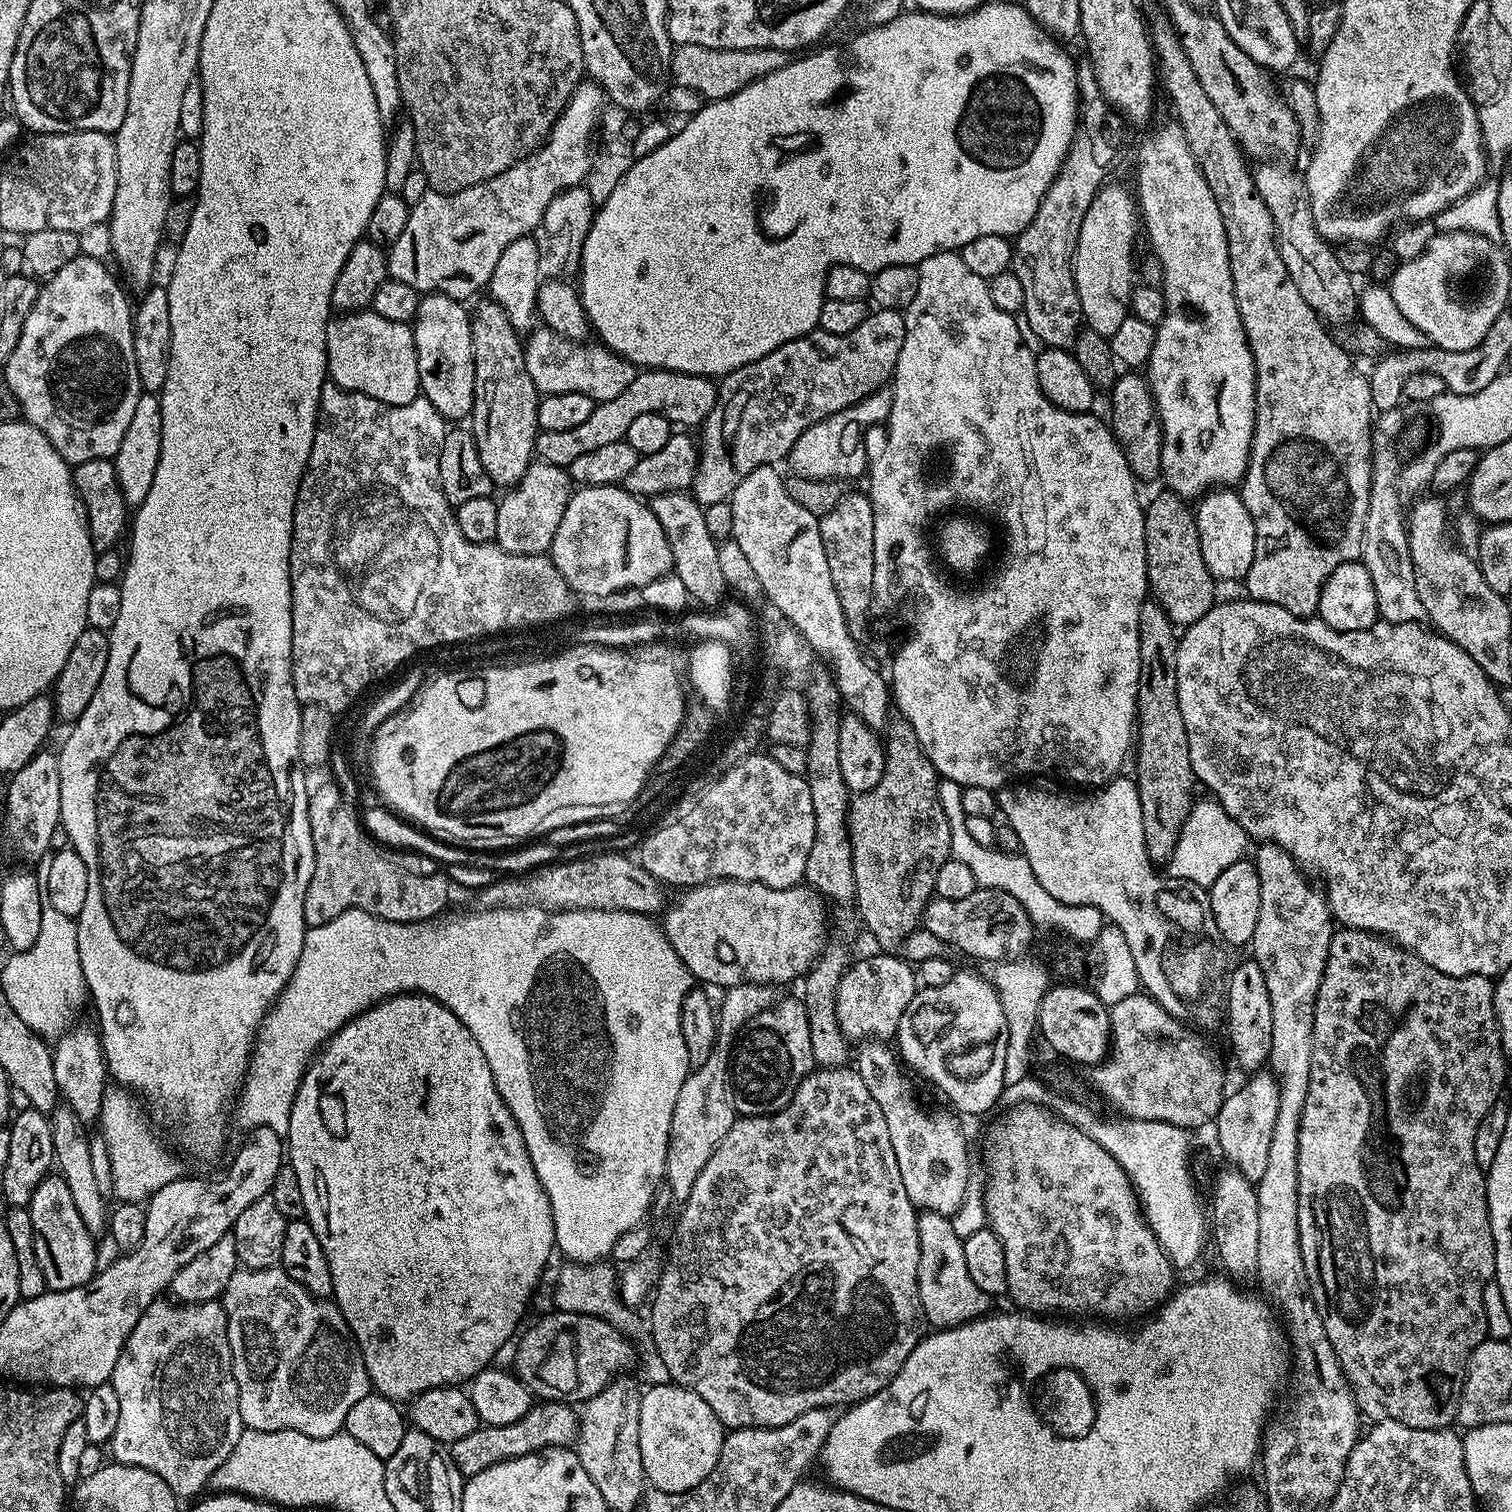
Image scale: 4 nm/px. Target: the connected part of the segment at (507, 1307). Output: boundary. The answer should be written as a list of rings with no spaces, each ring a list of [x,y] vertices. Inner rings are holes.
[[[419,994],[389,996],[387,1000],[380,1001],[377,1007],[368,1008],[365,1012],[361,1012],[346,1026],[342,1026],[342,1030],[334,1033],[328,1039],[327,1044],[316,1053],[312,1063],[305,1070],[304,1077],[300,1083],[300,1089],[294,1098],[294,1106],[290,1110],[290,1130],[286,1134],[286,1160],[294,1170],[294,1174],[298,1174],[298,1186],[302,1186],[304,1216],[308,1221],[308,1225],[314,1230],[314,1234],[318,1234],[318,1242],[322,1242],[322,1250],[326,1254],[326,1262],[330,1266],[334,1303],[340,1307],[342,1318],[346,1318],[346,1322],[352,1331],[352,1336],[360,1348],[360,1353],[364,1355],[368,1383],[379,1395],[385,1396],[387,1400],[411,1402],[431,1388],[467,1385],[479,1372],[483,1372],[485,1368],[495,1361],[492,1359],[499,1354],[500,1347],[512,1335],[515,1337],[518,1329],[521,1327],[520,1319],[523,1318],[524,1311],[527,1310],[528,1303],[531,1302],[532,1295],[536,1292],[536,1283],[539,1282],[540,1275],[543,1274],[544,1267],[547,1266],[548,1259],[551,1258],[552,1252],[554,1253],[556,1248],[556,1227],[554,1226],[552,1207],[548,1201],[548,1195],[538,1178],[538,1174],[534,1170],[534,1162],[530,1160],[526,1142],[522,1138],[522,1130],[518,1126],[514,1114],[508,1108],[508,1103],[502,1098],[502,1094],[498,1094],[498,1086],[494,1082],[494,1074],[490,1070],[490,1062],[486,1062],[486,1054],[482,1054],[482,1046],[478,1046],[474,1034],[470,1034],[470,1030],[466,1030],[466,1026],[461,1024],[460,1019],[447,1006],[434,998]]]

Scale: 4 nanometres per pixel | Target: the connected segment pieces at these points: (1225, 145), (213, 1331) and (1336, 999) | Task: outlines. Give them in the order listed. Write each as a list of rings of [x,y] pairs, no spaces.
[[[1161,18],[1156,25],[1153,23],[1150,28],[1150,39],[1153,53],[1158,61],[1158,74],[1162,79],[1163,91],[1165,88],[1169,98],[1172,99],[1172,110],[1176,114],[1175,121],[1182,126],[1190,152],[1194,154],[1194,158],[1206,178],[1206,186],[1210,186],[1210,191],[1214,194],[1214,202],[1218,202],[1218,210],[1222,214],[1222,226],[1226,230],[1226,242],[1230,254],[1230,274],[1234,278],[1234,298],[1238,302],[1238,314],[1242,318],[1242,326],[1256,367],[1256,421],[1254,422],[1248,469],[1238,488],[1246,510],[1250,510],[1250,518],[1254,518],[1254,530],[1256,531],[1254,562],[1250,562],[1250,570],[1246,577],[1247,595],[1254,600],[1282,606],[1282,610],[1290,610],[1290,614],[1295,616],[1312,618],[1317,615],[1320,607],[1320,595],[1326,578],[1330,578],[1330,574],[1334,574],[1334,570],[1338,570],[1338,566],[1351,564],[1361,559],[1360,551],[1366,526],[1366,510],[1370,506],[1370,484],[1372,482],[1372,434],[1374,431],[1372,416],[1374,417],[1374,409],[1371,402],[1369,377],[1365,374],[1363,376],[1356,369],[1357,361],[1346,350],[1342,350],[1338,346],[1335,335],[1326,327],[1325,321],[1321,320],[1320,315],[1307,304],[1306,298],[1302,298],[1298,286],[1294,286],[1294,278],[1290,278],[1290,274],[1286,270],[1286,262],[1282,262],[1282,254],[1276,245],[1274,218],[1270,214],[1266,202],[1262,202],[1262,198],[1258,194],[1256,178],[1253,169],[1251,167],[1248,169],[1249,161],[1246,159],[1246,154],[1234,138],[1230,126],[1226,126],[1226,122],[1222,122],[1222,114],[1218,114],[1218,109],[1214,106],[1214,102],[1210,102],[1206,90],[1202,90],[1202,82],[1198,82],[1198,74],[1194,74],[1194,66],[1190,66],[1190,58],[1186,58],[1186,50],[1182,50],[1182,42],[1171,23],[1164,18]]]
[[[167,1299],[155,1300],[142,1314],[142,1318],[138,1318],[138,1326],[134,1326],[130,1338],[126,1338],[126,1346],[112,1371],[110,1383],[118,1394],[119,1417],[118,1430],[112,1435],[110,1441],[111,1459],[118,1464],[145,1467],[146,1470],[153,1471],[154,1474],[158,1474],[160,1478],[165,1480],[166,1485],[170,1486],[170,1490],[178,1498],[184,1498],[184,1496],[196,1498],[208,1488],[208,1479],[214,1474],[214,1470],[218,1470],[218,1466],[222,1466],[222,1462],[226,1462],[226,1454],[230,1454],[230,1450],[234,1450],[234,1442],[238,1442],[238,1438],[245,1430],[244,1419],[238,1406],[238,1382],[235,1374],[232,1373],[228,1319],[223,1303],[219,1299],[202,1301],[200,1304],[173,1302],[171,1299],[168,1299],[169,1301]]]
[[[1341,927],[1333,931],[1330,950],[1326,958],[1326,966],[1322,974],[1322,982],[1318,990],[1318,998],[1314,1006],[1314,1038],[1312,1039],[1312,1057],[1310,1058],[1310,1088],[1302,1110],[1302,1122],[1298,1130],[1298,1234],[1302,1246],[1302,1262],[1306,1262],[1306,1278],[1308,1290],[1312,1293],[1318,1306],[1318,1314],[1322,1314],[1322,1326],[1326,1326],[1326,1338],[1330,1338],[1330,1346],[1334,1346],[1334,1354],[1346,1374],[1352,1387],[1361,1413],[1369,1416],[1369,1421],[1402,1422],[1406,1426],[1414,1426],[1418,1430],[1438,1430],[1456,1424],[1458,1402],[1464,1385],[1464,1375],[1468,1369],[1468,1359],[1472,1351],[1488,1336],[1486,1326],[1486,1310],[1484,1309],[1484,1287],[1493,1283],[1496,1274],[1496,1251],[1494,1250],[1494,1234],[1490,1226],[1488,1213],[1488,1182],[1485,1169],[1478,1166],[1478,1158],[1474,1158],[1474,1134],[1478,1134],[1478,1122],[1486,1118],[1489,1110],[1501,1099],[1500,1091],[1504,1088],[1504,1063],[1506,1057],[1500,1041],[1500,1027],[1496,1021],[1494,1010],[1494,984],[1487,976],[1451,976],[1434,970],[1422,958],[1408,952],[1391,940],[1376,936],[1372,932],[1363,932],[1357,928]]]

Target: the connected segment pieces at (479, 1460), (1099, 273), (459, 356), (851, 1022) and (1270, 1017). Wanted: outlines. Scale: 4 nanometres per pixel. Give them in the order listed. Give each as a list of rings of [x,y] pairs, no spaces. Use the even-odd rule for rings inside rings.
[[[545,1400],[533,1403],[532,1409],[518,1422],[510,1422],[510,1426],[478,1427],[474,1434],[466,1434],[466,1438],[458,1438],[450,1446],[454,1466],[458,1466],[460,1475],[467,1478],[474,1474],[482,1474],[490,1466],[498,1462],[506,1462],[514,1458],[522,1458],[531,1452],[542,1452],[546,1448],[566,1448],[575,1445],[580,1434],[580,1418],[577,1409],[571,1404],[559,1400]]]
[[[1108,182],[1097,192],[1086,218],[1082,218],[1082,230],[1078,230],[1078,246],[1074,274],[1078,286],[1078,302],[1083,323],[1098,330],[1098,334],[1111,337],[1118,326],[1130,315],[1134,283],[1132,247],[1138,232],[1138,204],[1133,193],[1120,184]]]
[[[440,292],[425,295],[421,299],[416,319],[411,325],[414,334],[414,346],[418,354],[418,378],[421,393],[432,403],[434,410],[442,414],[445,421],[464,422],[471,417],[475,404],[475,366],[474,350],[471,348],[471,319],[461,301],[444,296]]]
[[[896,954],[877,955],[868,956],[865,960],[858,961],[857,964],[855,961],[845,972],[838,988],[836,995],[838,1022],[844,1035],[852,1042],[863,1042],[870,1039],[891,1041],[902,1022],[902,1014],[906,1014],[906,1006],[910,1006],[910,998],[914,998],[914,994],[918,991],[913,965],[907,959]]]
[[[1251,958],[1231,969],[1226,980],[1226,1020],[1228,1016],[1228,1040],[1232,1043],[1232,1056],[1244,1074],[1259,1072],[1267,1065],[1270,1042],[1274,1039],[1274,1010],[1270,1006],[1270,990],[1266,990],[1266,978]]]

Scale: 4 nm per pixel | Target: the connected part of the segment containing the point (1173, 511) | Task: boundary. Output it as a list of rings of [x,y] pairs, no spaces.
[[[1161,490],[1144,510],[1144,537],[1146,538],[1146,566],[1148,587],[1157,604],[1166,610],[1172,623],[1187,626],[1198,622],[1212,605],[1217,603],[1217,581],[1212,579],[1206,562],[1202,562],[1202,546],[1198,542],[1196,517],[1189,501],[1177,492]]]

